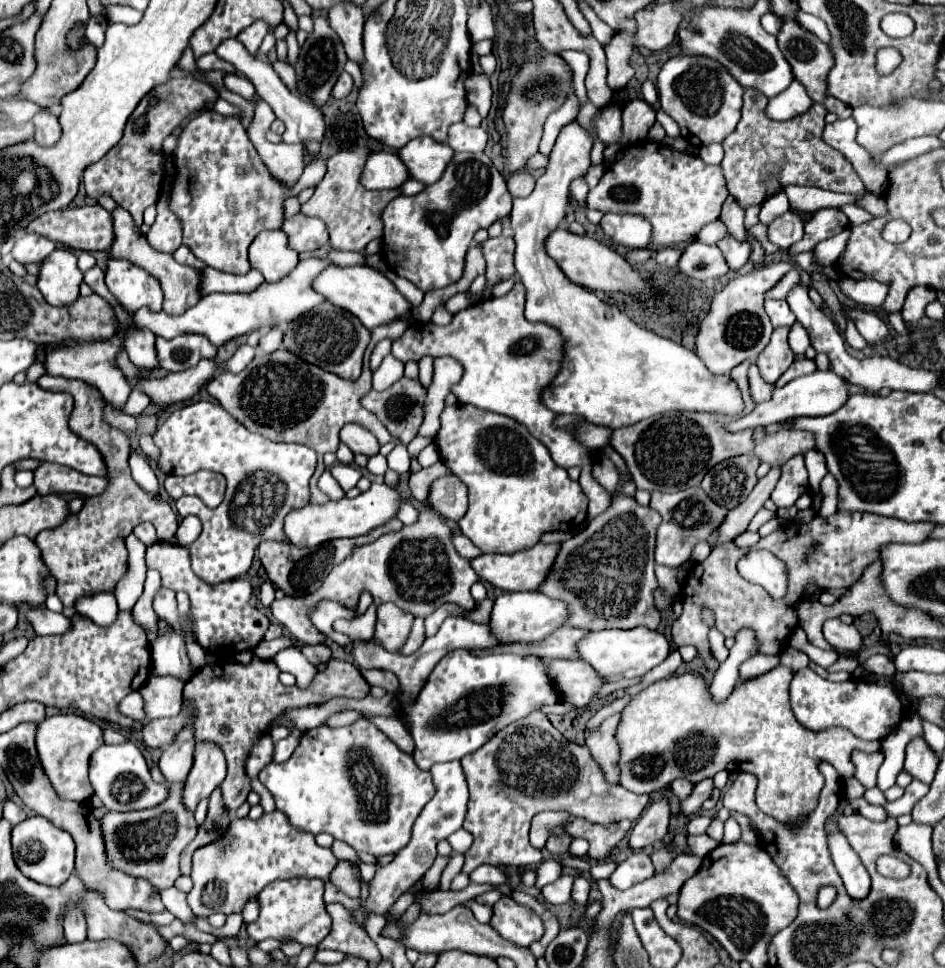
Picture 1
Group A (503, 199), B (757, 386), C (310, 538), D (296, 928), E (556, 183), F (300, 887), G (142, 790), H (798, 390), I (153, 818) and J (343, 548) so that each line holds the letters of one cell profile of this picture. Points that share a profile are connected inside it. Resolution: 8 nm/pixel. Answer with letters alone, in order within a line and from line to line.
A
B
C
D F
E
G
H
I
J

